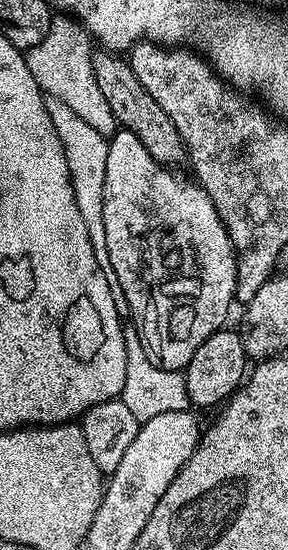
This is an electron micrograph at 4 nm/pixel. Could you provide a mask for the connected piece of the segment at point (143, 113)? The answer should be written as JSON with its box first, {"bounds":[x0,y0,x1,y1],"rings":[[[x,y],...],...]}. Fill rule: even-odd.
{"bounds":[93,48,187,168],"rings":[[[97,48],[93,52],[93,67],[95,80],[99,80],[99,92],[103,92],[103,96],[107,99],[107,105],[111,107],[118,127],[130,130],[132,134],[139,136],[143,148],[147,148],[147,152],[151,152],[151,156],[155,156],[157,162],[162,162],[170,168],[177,168],[180,162],[184,163],[187,155],[183,136],[179,136],[179,128],[175,128],[171,116],[167,116],[167,112],[159,108],[159,103],[151,97],[147,88],[139,84],[135,72],[131,72],[128,57],[111,50]]]}

